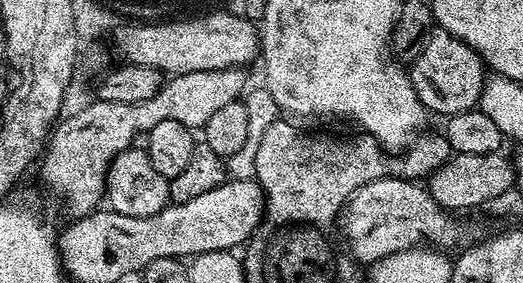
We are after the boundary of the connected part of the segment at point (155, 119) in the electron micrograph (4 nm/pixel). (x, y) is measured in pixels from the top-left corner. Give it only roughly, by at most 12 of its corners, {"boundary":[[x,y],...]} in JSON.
{"boundary":[[239,68],[166,79],[147,102],[66,115],[39,160],[70,217],[98,211],[131,136],[174,120],[204,129],[241,100]]}

